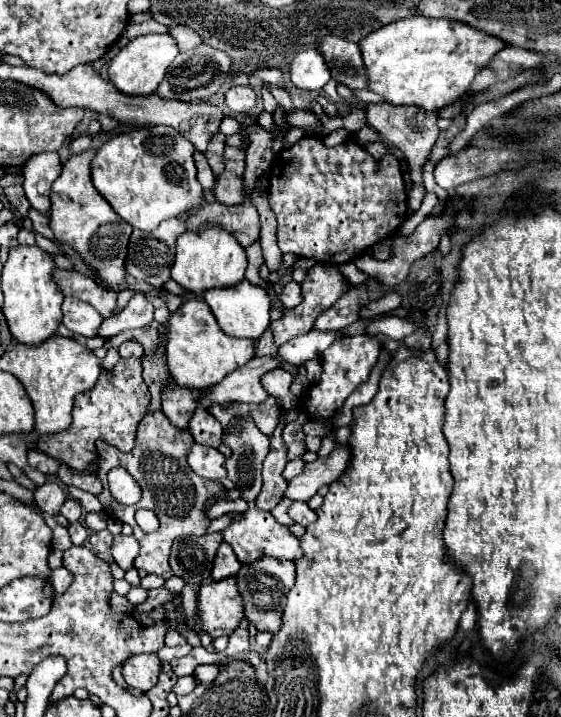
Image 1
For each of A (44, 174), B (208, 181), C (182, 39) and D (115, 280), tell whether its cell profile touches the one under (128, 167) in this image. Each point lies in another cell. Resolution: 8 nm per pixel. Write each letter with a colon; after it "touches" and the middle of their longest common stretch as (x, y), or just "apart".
A: apart
B: touches (196, 173)
C: apart
D: touches (103, 196)

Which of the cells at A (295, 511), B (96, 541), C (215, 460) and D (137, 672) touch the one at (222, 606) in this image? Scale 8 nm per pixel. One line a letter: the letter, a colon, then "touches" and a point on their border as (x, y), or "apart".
A: apart
B: apart
C: apart
D: apart

